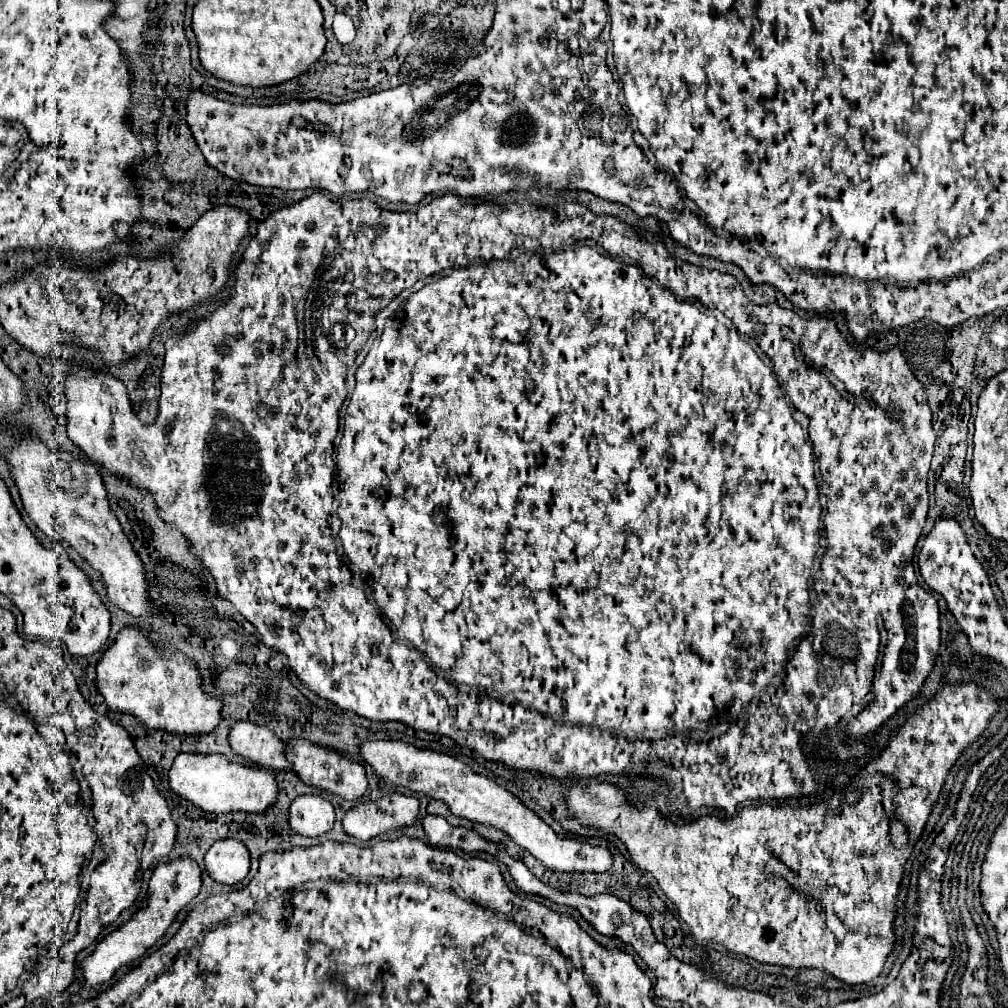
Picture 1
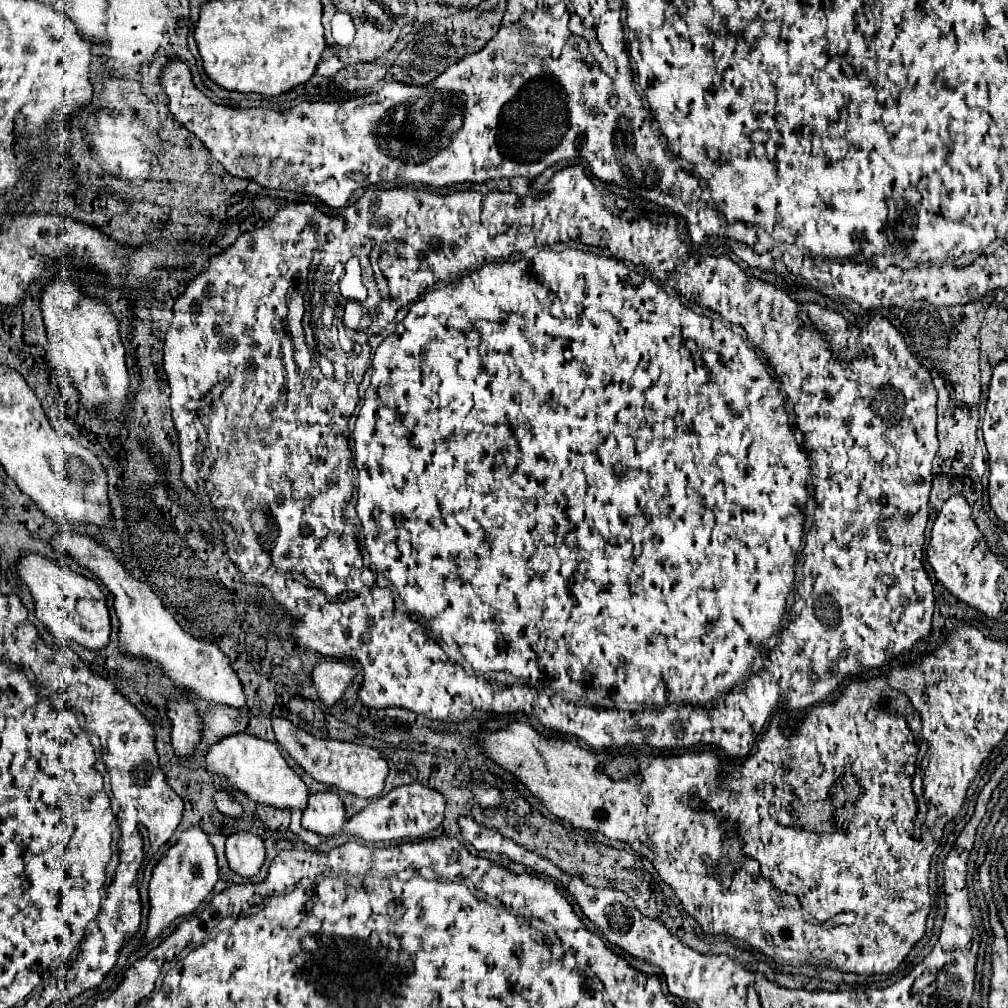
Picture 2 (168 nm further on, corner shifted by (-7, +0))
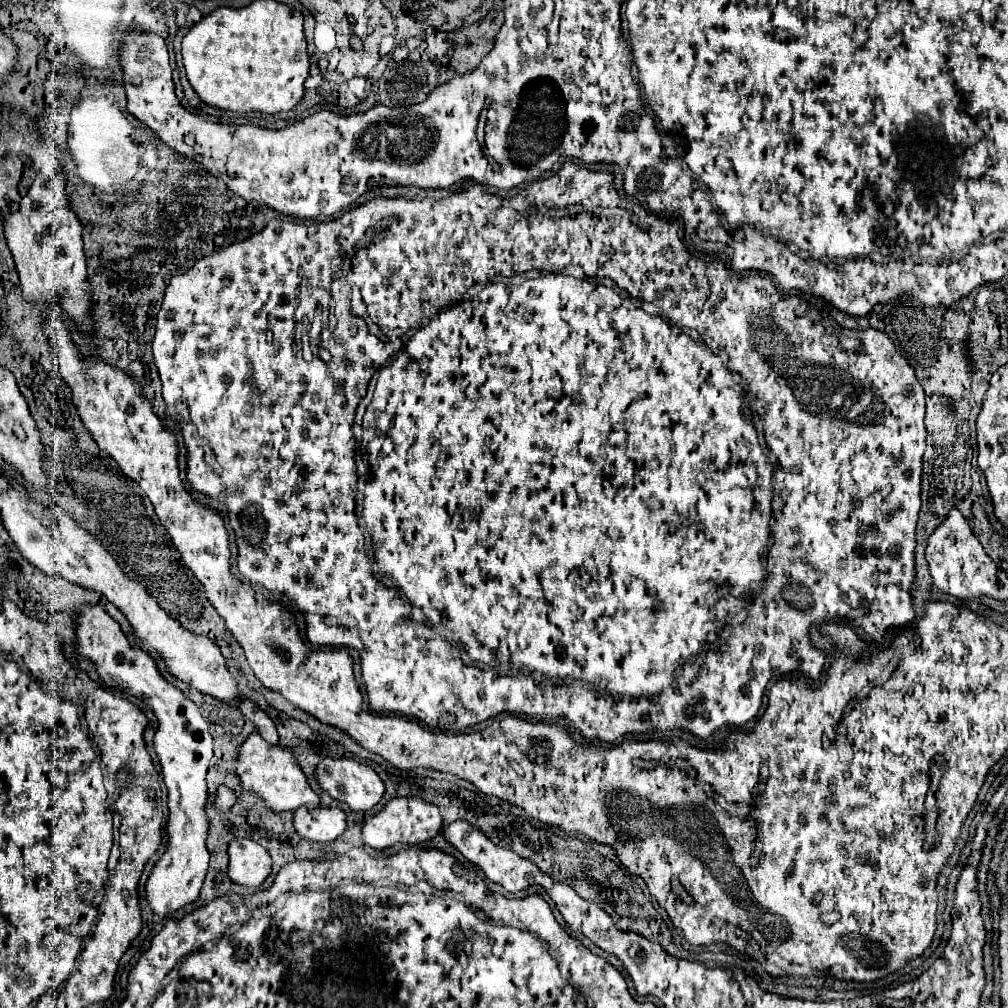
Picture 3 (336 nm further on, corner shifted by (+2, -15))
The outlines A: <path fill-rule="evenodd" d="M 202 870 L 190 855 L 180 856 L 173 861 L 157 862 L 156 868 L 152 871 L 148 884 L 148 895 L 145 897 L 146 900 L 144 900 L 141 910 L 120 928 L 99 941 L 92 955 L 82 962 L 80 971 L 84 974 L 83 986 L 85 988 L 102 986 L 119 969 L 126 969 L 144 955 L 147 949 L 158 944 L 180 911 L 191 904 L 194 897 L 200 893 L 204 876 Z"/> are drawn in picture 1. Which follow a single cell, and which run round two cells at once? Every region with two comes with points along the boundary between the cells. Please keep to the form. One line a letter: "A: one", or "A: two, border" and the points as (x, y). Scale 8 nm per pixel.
A: one

